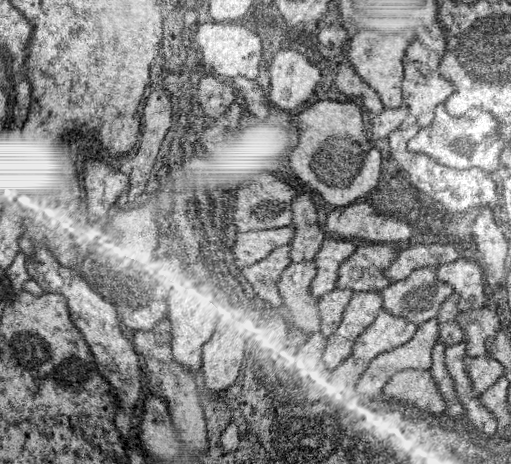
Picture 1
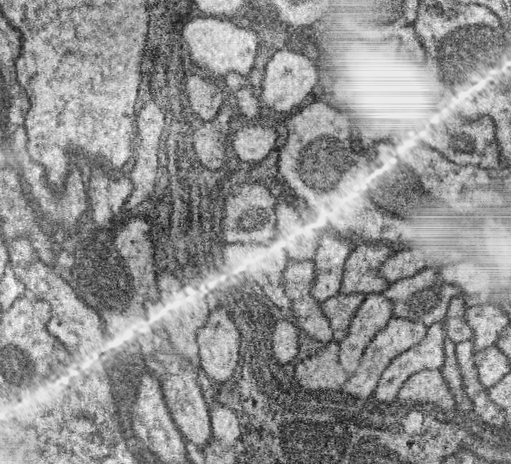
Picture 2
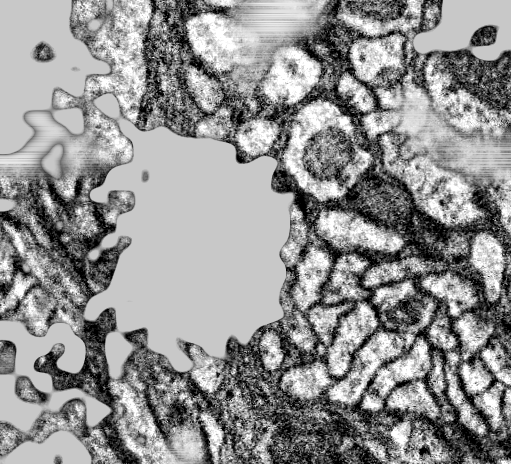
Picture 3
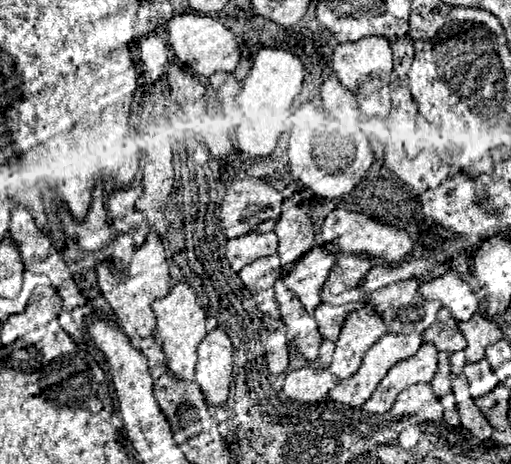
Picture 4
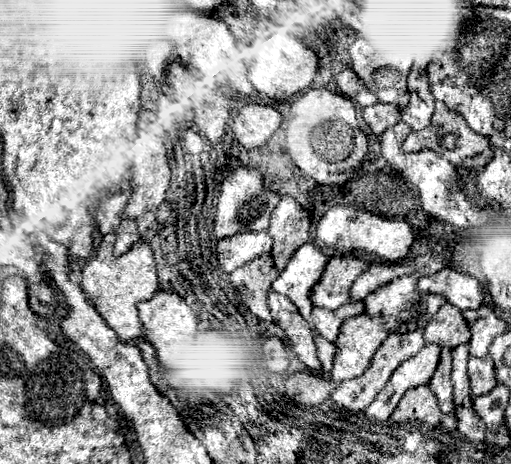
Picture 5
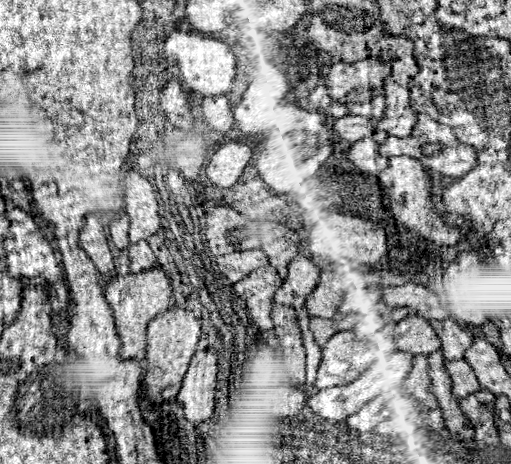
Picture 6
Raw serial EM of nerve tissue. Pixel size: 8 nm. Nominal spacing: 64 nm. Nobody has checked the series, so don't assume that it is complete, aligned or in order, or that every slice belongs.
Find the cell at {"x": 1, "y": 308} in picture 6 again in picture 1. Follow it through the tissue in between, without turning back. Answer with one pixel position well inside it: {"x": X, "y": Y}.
{"x": 3, "y": 249}

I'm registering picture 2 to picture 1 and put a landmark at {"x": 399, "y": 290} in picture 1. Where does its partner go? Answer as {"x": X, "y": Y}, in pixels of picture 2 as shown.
{"x": 410, "y": 288}

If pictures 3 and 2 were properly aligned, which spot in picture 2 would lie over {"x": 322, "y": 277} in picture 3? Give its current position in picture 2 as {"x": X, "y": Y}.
{"x": 331, "y": 271}

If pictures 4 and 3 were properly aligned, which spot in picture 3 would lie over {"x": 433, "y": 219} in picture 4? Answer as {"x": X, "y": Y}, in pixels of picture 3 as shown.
{"x": 423, "y": 220}

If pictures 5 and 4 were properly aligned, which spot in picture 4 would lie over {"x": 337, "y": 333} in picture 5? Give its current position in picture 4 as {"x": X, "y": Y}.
{"x": 334, "y": 330}

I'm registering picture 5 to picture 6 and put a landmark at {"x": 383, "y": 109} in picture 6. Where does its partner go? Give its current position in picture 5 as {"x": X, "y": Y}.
{"x": 401, "y": 97}

